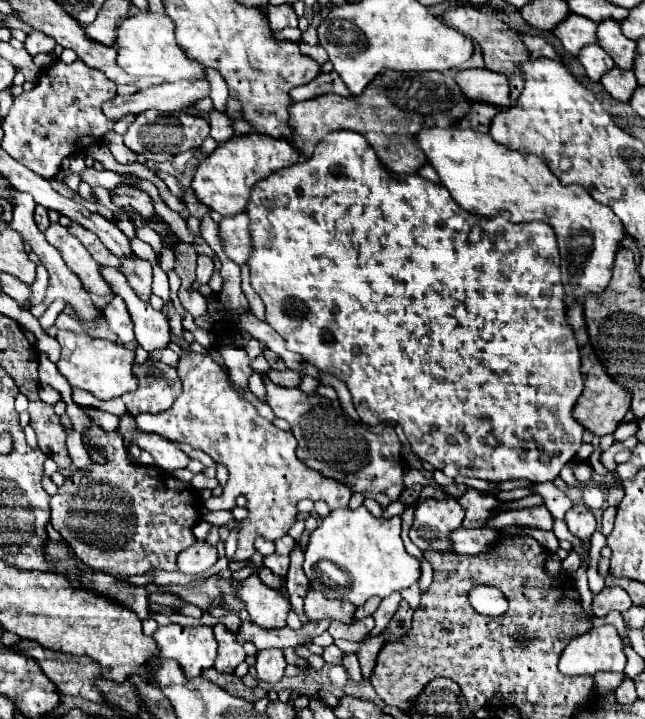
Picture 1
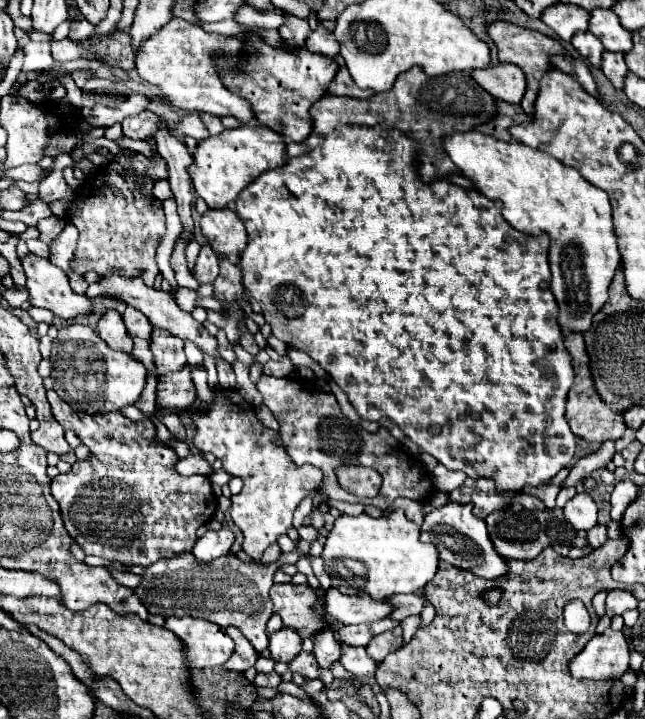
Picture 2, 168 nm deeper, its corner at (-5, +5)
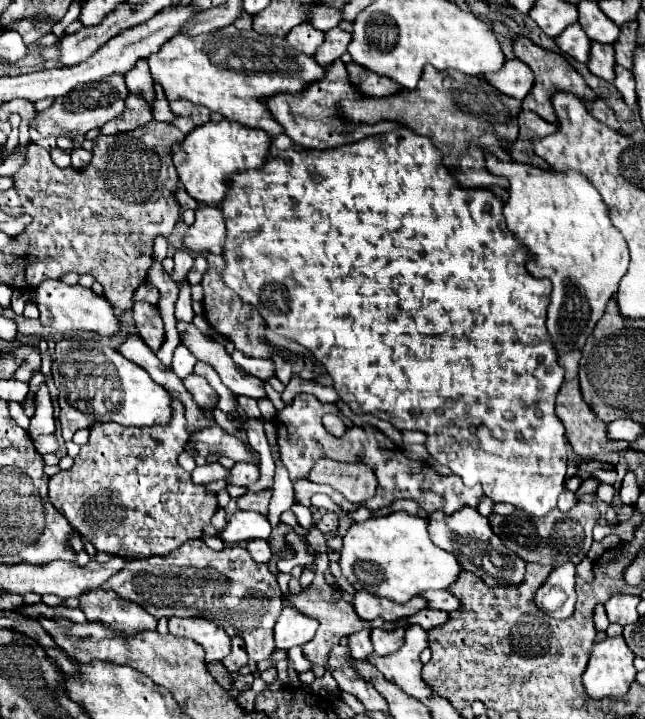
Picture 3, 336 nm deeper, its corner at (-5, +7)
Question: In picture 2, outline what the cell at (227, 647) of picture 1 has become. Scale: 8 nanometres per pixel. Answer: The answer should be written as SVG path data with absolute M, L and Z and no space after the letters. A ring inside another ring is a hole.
M229 628L227 634L233 638L235 642L235 652L231 654L231 658L223 664L227 670L233 670L233 672L245 672L247 668L251 668L257 660L257 652L249 646L249 640L239 632L239 630L233 630Z

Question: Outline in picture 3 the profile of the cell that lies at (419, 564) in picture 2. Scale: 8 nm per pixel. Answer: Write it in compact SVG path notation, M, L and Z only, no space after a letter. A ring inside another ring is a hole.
M403 510L365 522L355 522L343 536L339 566L347 582L357 592L363 590L397 602L407 602L423 590L447 588L461 572L455 556L437 548L429 540L425 516L411 516Z

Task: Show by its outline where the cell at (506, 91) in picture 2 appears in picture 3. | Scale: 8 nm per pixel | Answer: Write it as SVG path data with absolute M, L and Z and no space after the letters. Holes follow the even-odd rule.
M507 60L499 72L485 76L485 80L489 80L489 84L493 84L499 92L523 100L533 86L533 72L521 60Z

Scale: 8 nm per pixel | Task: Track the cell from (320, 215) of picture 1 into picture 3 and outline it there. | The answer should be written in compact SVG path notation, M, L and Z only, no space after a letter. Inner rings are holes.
M401 126L395 128L393 132L387 134L377 134L377 136L369 136L363 138L359 142L353 144L345 144L345 146L337 146L337 148L329 148L329 150L295 150L295 154L291 156L277 156L277 158L269 158L267 164L261 170L253 170L253 172L243 172L243 174L235 174L231 178L231 190L225 196L225 200L221 202L221 210L225 214L227 220L227 242L223 246L223 258L227 262L225 270L223 270L223 282L235 290L243 302L253 304L259 314L265 318L265 324L269 330L295 340L297 344L305 346L329 372L329 376L333 378L333 388L337 390L339 398L351 406L353 412L361 414L361 412L369 412L381 420L391 422L393 426L397 426L399 430L419 430L427 436L425 440L425 448L429 450L431 458L437 460L439 464L445 464L451 468L453 474L461 476L463 482L471 488L475 484L483 486L483 494L489 496L493 502L509 502L533 516L545 516L547 512L551 512L557 506L557 498L559 494L565 490L565 470L567 470L567 438L565 438L565 428L561 424L561 420L557 420L555 414L555 398L557 392L561 388L561 380L563 380L563 368L557 362L557 352L553 348L553 344L549 344L549 332L545 328L545 320L547 320L547 306L549 306L549 294L551 294L551 282L545 278L535 278L527 272L527 260L533 258L531 252L513 236L513 232L507 228L505 218L503 218L503 202L485 188L457 188L453 176L449 174L449 170L441 162L441 152L433 146L433 142L425 136L415 134L413 130Z

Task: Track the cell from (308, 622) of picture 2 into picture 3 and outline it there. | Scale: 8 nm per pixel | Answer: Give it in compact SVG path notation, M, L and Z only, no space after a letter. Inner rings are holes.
M318 553L314 563L317 567L317 571L313 584L307 586L307 588L303 588L299 594L289 594L289 596L285 598L285 604L287 604L287 606L291 606L291 608L299 610L301 614L305 614L305 616L309 616L309 618L313 618L313 620L319 622L317 634L315 634L315 638L311 640L311 646L303 646L303 654L305 654L311 662L325 666L325 664L327 664L327 654L331 652L331 648L337 646L343 636L349 636L349 634L353 634L353 632L357 632L357 630L363 630L363 628L385 628L385 630L393 630L393 628L397 628L397 626L403 626L403 624L395 624L395 622L385 622L385 620L381 620L381 618L377 618L377 620L373 620L373 622L365 622L365 620L361 620L361 618L353 612L351 604L345 602L343 598L339 598L339 600L333 602L333 596L335 596L335 594L333 594L331 586L325 582L324 574L329 566L327 553Z

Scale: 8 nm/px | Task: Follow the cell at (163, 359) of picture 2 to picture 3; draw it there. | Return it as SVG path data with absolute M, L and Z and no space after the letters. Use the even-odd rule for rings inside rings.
M177 346L175 352L173 352L173 372L179 376L179 378L185 378L187 374L193 372L193 366L195 366L197 358L185 348L185 346Z

